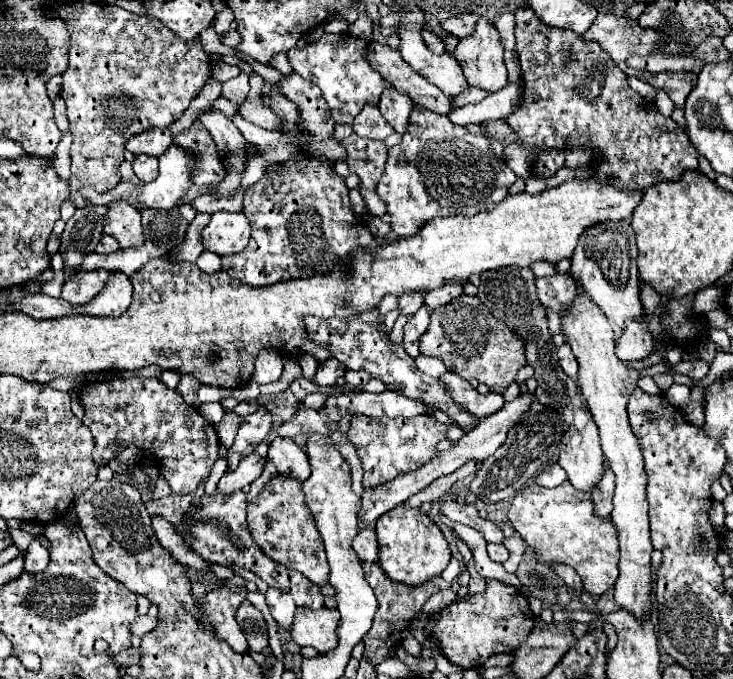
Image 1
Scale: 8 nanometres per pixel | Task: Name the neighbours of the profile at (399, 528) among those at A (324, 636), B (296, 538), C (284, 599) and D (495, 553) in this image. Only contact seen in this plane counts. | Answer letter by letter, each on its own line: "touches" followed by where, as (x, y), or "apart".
A: apart
B: apart
C: apart
D: apart

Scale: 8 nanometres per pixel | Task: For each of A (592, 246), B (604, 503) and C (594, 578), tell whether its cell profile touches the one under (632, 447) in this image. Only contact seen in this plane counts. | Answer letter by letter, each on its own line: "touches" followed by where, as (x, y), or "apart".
A: touches (597, 306)
B: touches (614, 487)
C: touches (618, 549)

